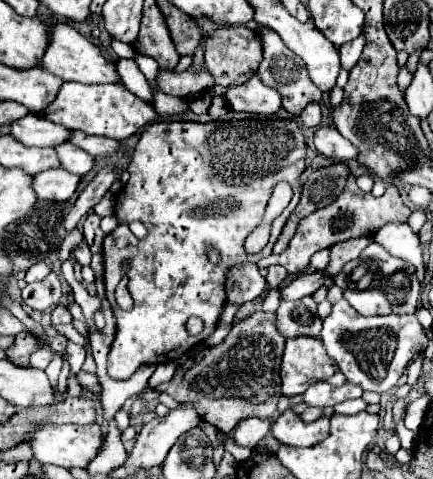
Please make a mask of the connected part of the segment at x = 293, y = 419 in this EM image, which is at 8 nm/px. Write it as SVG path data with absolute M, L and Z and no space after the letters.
M287 409L275 419L271 433L285 445L309 447L329 435L329 417L323 415L311 423L305 423L301 415L293 413L293 409Z

